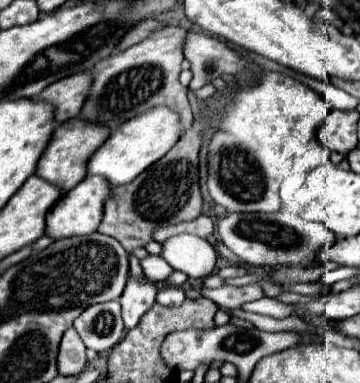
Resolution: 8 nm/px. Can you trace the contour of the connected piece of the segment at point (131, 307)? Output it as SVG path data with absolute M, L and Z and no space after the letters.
M128 276L126 288L120 296L122 320L128 330L134 328L140 322L140 318L152 308L152 304L156 302L156 292L158 292L158 286L146 276L138 276L138 278Z

